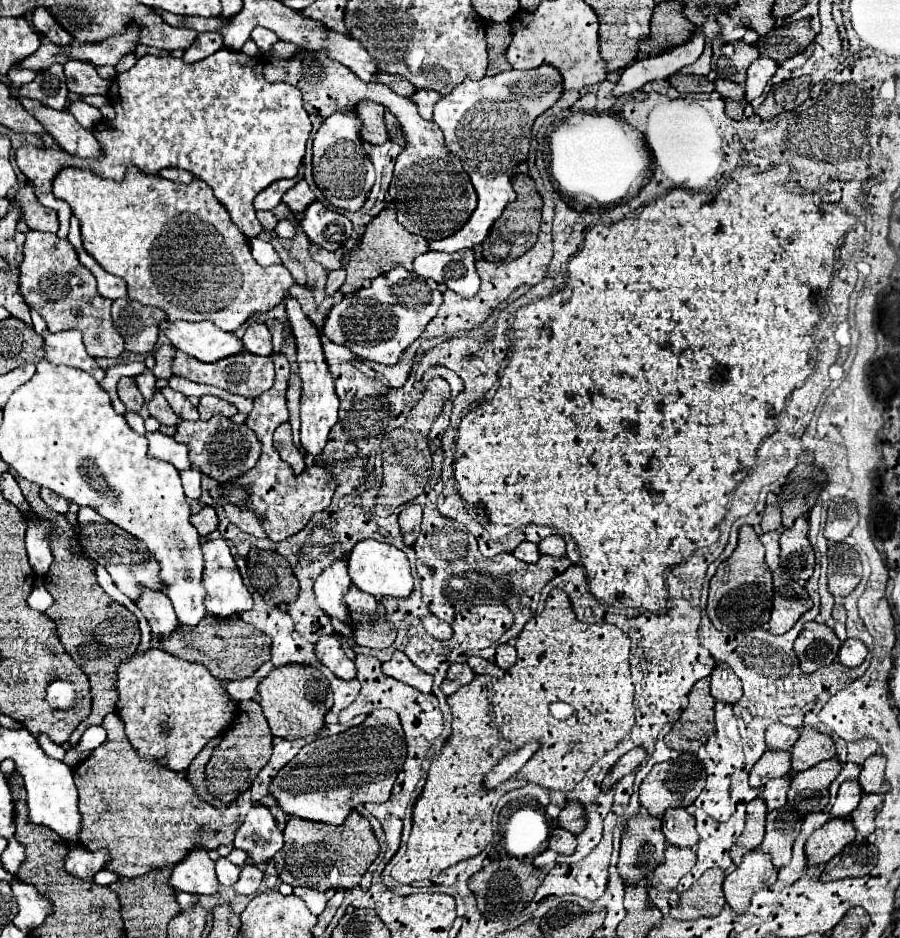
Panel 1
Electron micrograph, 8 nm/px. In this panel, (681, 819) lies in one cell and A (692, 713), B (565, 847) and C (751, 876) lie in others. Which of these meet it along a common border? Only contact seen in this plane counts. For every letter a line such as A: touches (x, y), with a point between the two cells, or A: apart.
A: apart
B: apart
C: apart

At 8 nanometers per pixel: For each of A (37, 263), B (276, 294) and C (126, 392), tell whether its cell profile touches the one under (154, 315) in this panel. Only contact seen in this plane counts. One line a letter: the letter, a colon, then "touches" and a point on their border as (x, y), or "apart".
A: touches (115, 327)
B: touches (149, 305)
C: apart

